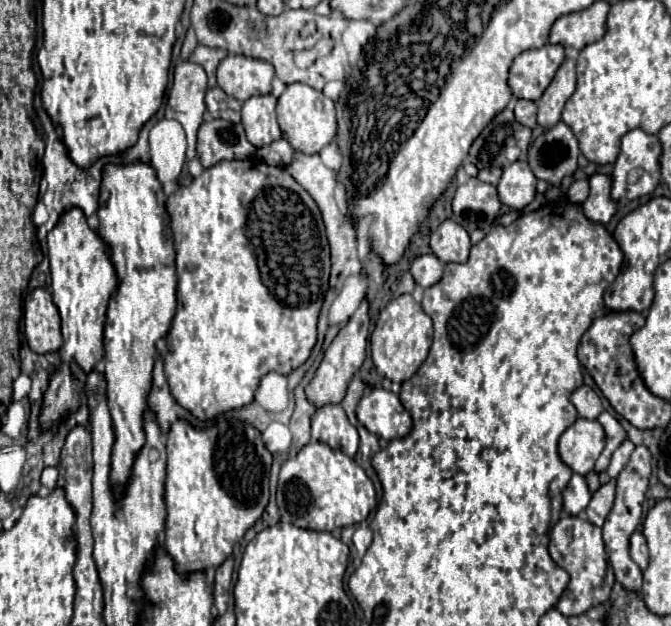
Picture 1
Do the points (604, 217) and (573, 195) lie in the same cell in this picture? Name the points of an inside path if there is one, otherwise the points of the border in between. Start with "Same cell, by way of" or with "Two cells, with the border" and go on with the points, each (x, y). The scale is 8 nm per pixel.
Two cells, with the border (581, 204), (583, 204), (587, 200), (587, 197), (590, 193), (590, 185), (588, 180)

